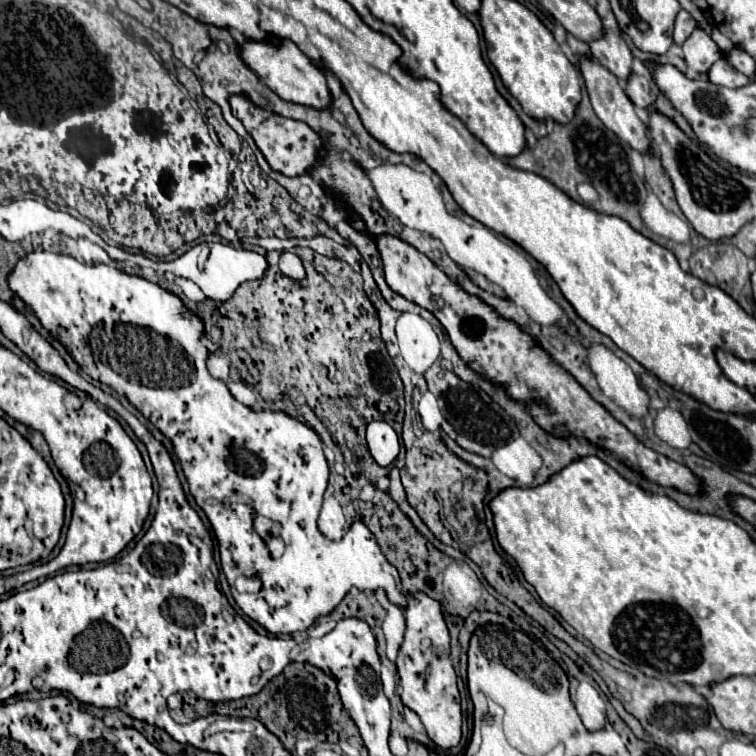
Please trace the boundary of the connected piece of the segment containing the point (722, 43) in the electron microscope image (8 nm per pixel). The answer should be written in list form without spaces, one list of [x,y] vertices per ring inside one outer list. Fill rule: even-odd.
[[[713,27],[713,33],[711,33],[711,39],[719,45],[719,49],[723,51],[723,53],[729,53],[731,49],[733,49],[733,43],[731,43],[731,39],[727,39],[717,27]]]

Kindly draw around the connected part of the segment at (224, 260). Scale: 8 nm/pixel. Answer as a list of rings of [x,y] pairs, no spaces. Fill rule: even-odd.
[[[199,243],[193,249],[189,249],[185,255],[175,259],[173,263],[151,261],[145,257],[145,267],[153,267],[155,271],[169,271],[169,273],[175,273],[177,277],[187,277],[187,279],[195,281],[209,299],[227,301],[227,299],[231,299],[231,295],[235,293],[235,289],[241,283],[263,279],[269,269],[269,263],[261,253],[255,253],[255,251],[235,249],[235,247],[223,245],[223,243]]]

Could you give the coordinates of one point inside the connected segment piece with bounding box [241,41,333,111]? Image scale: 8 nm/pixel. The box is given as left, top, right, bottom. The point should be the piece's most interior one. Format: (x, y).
(280, 64)

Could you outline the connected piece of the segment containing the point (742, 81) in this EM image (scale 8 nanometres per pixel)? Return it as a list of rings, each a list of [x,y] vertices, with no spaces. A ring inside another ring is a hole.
[[[725,57],[719,59],[719,63],[715,63],[715,67],[711,67],[709,81],[715,85],[729,87],[729,89],[739,89],[739,87],[745,87],[751,83],[751,79],[747,75],[739,73],[737,69],[733,69]]]

